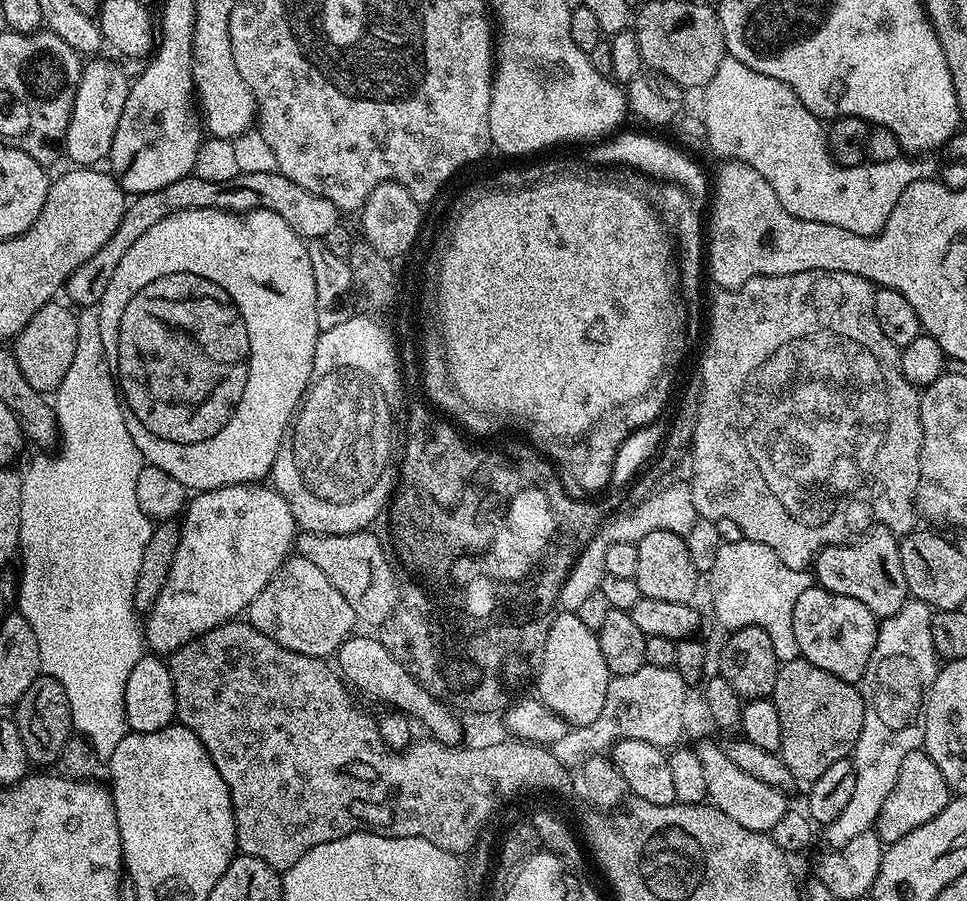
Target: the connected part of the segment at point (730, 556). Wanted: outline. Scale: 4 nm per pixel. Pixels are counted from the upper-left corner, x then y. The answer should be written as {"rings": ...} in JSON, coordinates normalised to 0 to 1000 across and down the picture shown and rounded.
{"rings":[[[779,599],[746,603],[741,623],[732,636],[736,673],[741,690],[758,701],[780,694],[792,699],[807,736],[827,728],[821,706],[820,677],[830,655],[841,651],[841,638],[834,633],[818,633],[796,606]]]}

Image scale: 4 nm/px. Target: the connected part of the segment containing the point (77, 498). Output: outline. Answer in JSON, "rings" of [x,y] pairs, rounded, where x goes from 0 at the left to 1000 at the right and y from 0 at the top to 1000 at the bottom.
{"rings":[[[102,341],[83,342],[79,356],[81,357],[81,384],[77,387],[77,398],[72,402],[72,411],[68,411],[68,420],[64,420],[64,424],[60,427],[56,436],[60,496],[53,504],[37,504],[41,506],[35,507],[33,516],[27,522],[24,521],[23,524],[25,534],[23,535],[23,570],[21,572],[21,606],[19,609],[19,617],[20,620],[25,620],[25,627],[21,630],[22,639],[21,644],[19,643],[19,678],[21,683],[27,686],[27,690],[31,690],[31,699],[35,699],[35,708],[39,708],[39,730],[41,731],[42,747],[47,750],[56,751],[68,766],[68,775],[72,779],[75,809],[78,809],[82,816],[86,817],[88,821],[95,825],[97,832],[101,837],[101,841],[105,846],[110,846],[118,837],[122,824],[126,824],[126,819],[131,817],[134,811],[132,802],[130,801],[130,756],[134,752],[134,744],[139,744],[140,737],[151,727],[151,706],[147,700],[146,685],[143,683],[141,674],[139,673],[139,650],[141,649],[141,643],[143,642],[145,629],[147,628],[147,615],[151,615],[151,602],[155,602],[155,593],[159,585],[159,578],[151,570],[147,570],[147,565],[143,562],[143,548],[139,545],[143,539],[143,526],[148,522],[151,512],[149,505],[143,499],[143,495],[139,495],[139,486],[134,486],[134,477],[130,477],[130,464],[128,463],[128,453],[124,450],[124,436],[120,430],[120,418],[116,416],[116,412],[112,405],[110,384],[105,384],[105,357],[103,356]]]}

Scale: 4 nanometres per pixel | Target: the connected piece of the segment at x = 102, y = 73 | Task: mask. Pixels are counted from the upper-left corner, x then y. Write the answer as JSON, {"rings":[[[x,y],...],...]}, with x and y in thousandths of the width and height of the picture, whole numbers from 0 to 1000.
{"rings":[[[95,64],[95,67],[86,72],[83,90],[81,91],[81,95],[79,97],[79,103],[77,104],[77,118],[74,119],[74,125],[72,127],[72,135],[70,137],[70,143],[68,144],[68,149],[66,150],[64,156],[64,169],[71,173],[74,176],[73,181],[79,184],[99,184],[112,174],[114,171],[114,166],[116,165],[116,159],[118,158],[118,144],[122,144],[122,131],[126,131],[126,122],[130,122],[130,109],[132,108],[132,100],[134,97],[134,84],[131,84],[130,81],[127,80],[126,77],[123,75],[122,72],[119,71],[116,67],[99,67],[103,64]]]}

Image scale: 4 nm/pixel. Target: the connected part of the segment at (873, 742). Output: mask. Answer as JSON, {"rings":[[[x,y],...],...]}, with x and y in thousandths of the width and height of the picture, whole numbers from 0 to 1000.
{"rings":[[[938,665],[921,684],[909,689],[906,716],[893,751],[887,756],[889,774],[893,776],[891,815],[882,830],[883,881],[875,890],[871,903],[852,920],[857,942],[870,941],[892,923],[905,920],[912,890],[929,868],[929,855],[937,837],[948,834],[956,824],[956,777],[970,745],[970,729],[964,707],[965,676],[951,666]]]}

